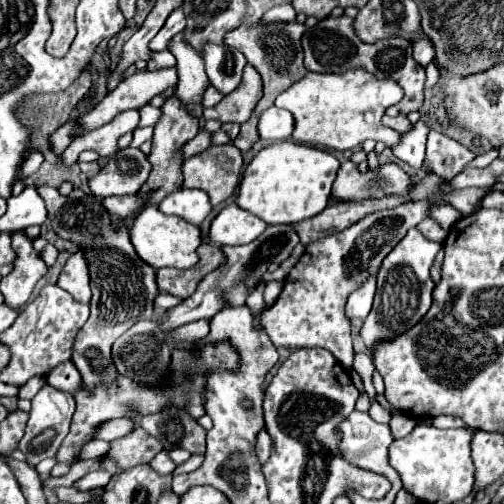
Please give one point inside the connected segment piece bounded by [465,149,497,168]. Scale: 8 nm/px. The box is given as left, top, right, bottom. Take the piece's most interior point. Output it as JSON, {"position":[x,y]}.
{"position":[482,160]}

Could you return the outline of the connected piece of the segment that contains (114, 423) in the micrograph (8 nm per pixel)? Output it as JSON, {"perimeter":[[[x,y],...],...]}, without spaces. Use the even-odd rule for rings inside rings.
{"perimeter":[[[111,419],[101,425],[97,437],[105,441],[113,441],[113,439],[125,437],[127,433],[131,433],[131,429],[135,429],[135,423],[131,419]]]}

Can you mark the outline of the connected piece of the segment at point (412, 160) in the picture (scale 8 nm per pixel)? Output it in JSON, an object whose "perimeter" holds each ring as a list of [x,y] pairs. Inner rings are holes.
{"perimeter":[[[417,121],[413,125],[413,131],[401,135],[401,143],[393,149],[397,159],[405,159],[415,169],[421,169],[423,157],[425,157],[425,143],[427,143],[429,127],[423,121]]]}

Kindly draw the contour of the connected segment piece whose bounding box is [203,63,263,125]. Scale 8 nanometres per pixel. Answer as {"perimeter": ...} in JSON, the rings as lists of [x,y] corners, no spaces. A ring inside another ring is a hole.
{"perimeter":[[[247,63],[241,85],[229,95],[225,95],[225,101],[221,101],[215,107],[204,109],[204,119],[213,119],[221,123],[239,123],[239,125],[245,123],[257,101],[263,97],[261,85],[263,81],[259,77],[259,71]]]}

